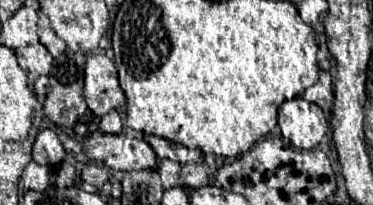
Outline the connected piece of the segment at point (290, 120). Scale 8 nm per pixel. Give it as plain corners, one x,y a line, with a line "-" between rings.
296,97
284,101
278,109
278,127
296,149
312,149
324,139
326,117
318,105

